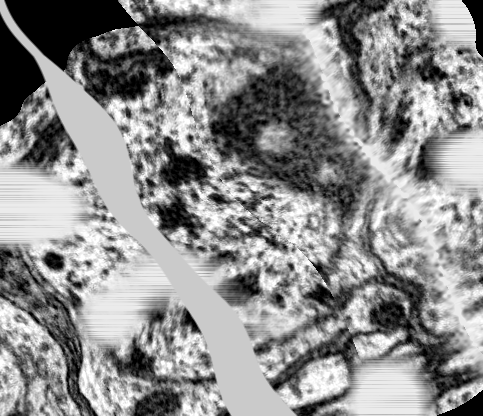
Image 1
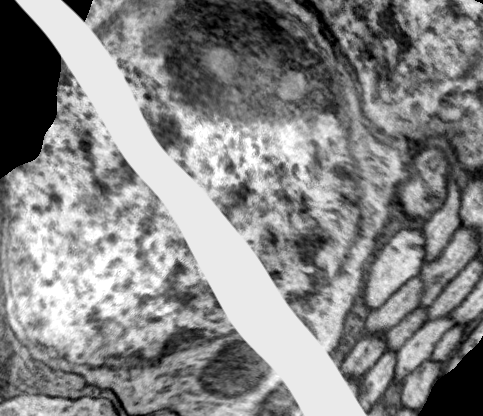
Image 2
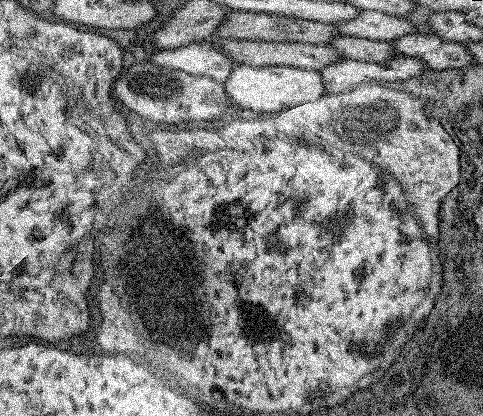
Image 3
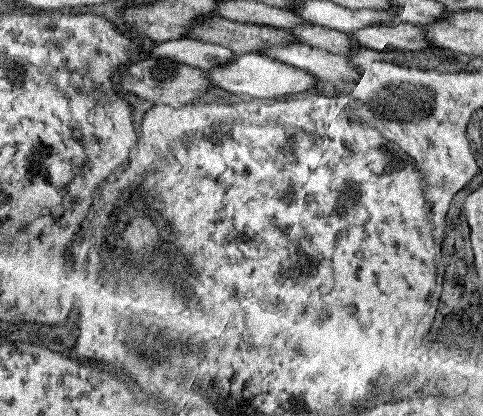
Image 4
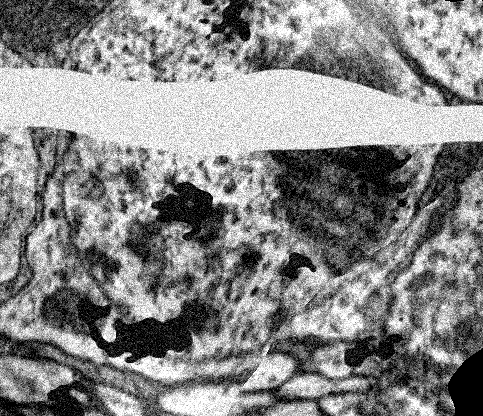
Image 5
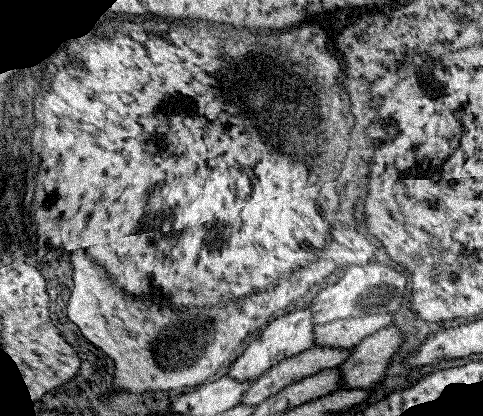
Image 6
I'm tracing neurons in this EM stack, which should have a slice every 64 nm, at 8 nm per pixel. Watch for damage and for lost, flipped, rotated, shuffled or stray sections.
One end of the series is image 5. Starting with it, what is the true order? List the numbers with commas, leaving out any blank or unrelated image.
5, 2, 4, 1, 6, 3

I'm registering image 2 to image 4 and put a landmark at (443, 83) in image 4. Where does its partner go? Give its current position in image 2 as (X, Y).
(239, 405)

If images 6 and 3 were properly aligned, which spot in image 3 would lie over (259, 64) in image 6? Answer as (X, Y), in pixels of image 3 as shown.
(157, 331)

